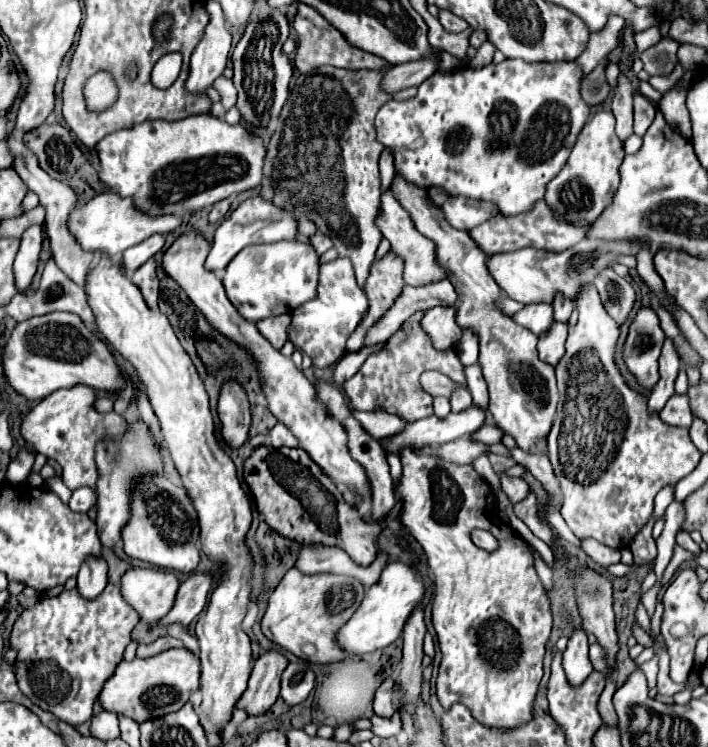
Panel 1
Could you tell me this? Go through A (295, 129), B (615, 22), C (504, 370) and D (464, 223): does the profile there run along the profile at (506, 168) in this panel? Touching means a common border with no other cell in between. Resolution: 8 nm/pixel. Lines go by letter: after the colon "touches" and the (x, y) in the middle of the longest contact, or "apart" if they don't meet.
A: touches (374, 126)
B: touches (580, 67)
C: touches (410, 182)
D: touches (478, 200)

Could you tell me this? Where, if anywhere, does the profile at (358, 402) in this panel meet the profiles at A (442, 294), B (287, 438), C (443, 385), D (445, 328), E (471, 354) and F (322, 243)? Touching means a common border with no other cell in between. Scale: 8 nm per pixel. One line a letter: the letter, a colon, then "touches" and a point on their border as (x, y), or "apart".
A: touches (394, 332)
B: apart
C: touches (439, 372)
D: touches (430, 339)
E: touches (459, 357)
F: apart

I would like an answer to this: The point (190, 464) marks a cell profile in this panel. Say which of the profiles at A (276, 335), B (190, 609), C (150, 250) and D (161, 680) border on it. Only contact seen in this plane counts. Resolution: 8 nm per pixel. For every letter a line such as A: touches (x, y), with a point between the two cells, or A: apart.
A: apart
B: touches (208, 599)
C: touches (124, 269)
D: touches (200, 671)

